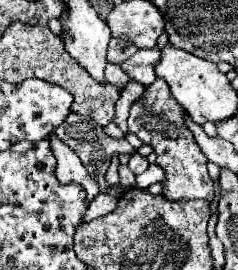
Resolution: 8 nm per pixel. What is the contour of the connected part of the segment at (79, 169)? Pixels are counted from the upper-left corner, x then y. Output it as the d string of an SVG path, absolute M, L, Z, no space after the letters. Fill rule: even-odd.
M53 132L49 136L49 144L51 144L51 150L53 150L53 156L57 158L57 170L55 170L55 176L61 184L81 184L89 196L89 202L99 194L99 184L87 174L85 166L81 164L79 156L69 148L65 146L57 134Z

